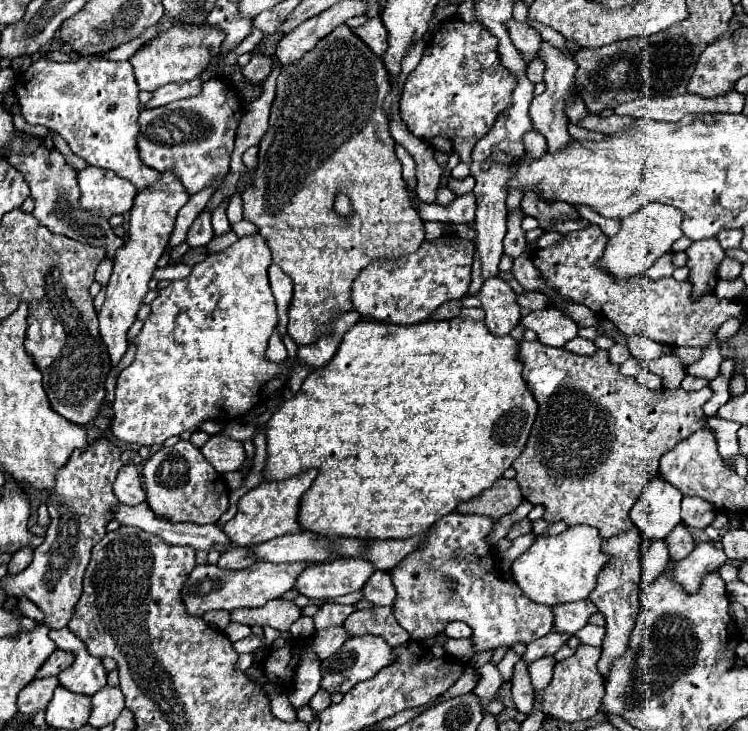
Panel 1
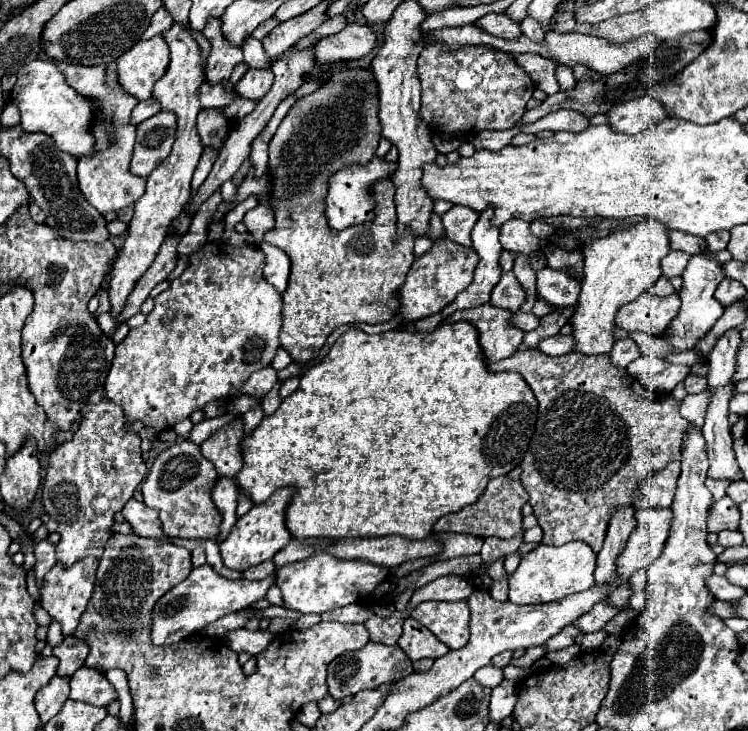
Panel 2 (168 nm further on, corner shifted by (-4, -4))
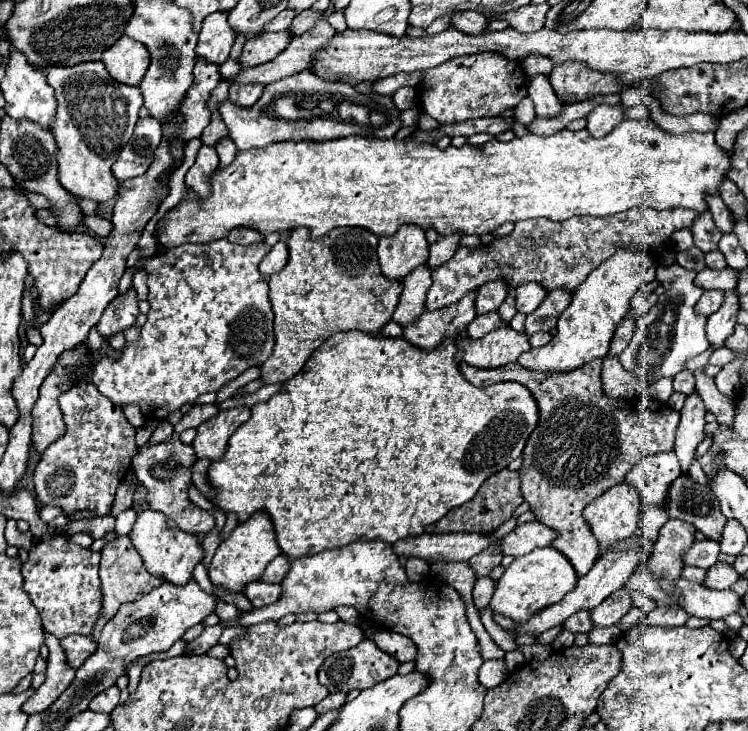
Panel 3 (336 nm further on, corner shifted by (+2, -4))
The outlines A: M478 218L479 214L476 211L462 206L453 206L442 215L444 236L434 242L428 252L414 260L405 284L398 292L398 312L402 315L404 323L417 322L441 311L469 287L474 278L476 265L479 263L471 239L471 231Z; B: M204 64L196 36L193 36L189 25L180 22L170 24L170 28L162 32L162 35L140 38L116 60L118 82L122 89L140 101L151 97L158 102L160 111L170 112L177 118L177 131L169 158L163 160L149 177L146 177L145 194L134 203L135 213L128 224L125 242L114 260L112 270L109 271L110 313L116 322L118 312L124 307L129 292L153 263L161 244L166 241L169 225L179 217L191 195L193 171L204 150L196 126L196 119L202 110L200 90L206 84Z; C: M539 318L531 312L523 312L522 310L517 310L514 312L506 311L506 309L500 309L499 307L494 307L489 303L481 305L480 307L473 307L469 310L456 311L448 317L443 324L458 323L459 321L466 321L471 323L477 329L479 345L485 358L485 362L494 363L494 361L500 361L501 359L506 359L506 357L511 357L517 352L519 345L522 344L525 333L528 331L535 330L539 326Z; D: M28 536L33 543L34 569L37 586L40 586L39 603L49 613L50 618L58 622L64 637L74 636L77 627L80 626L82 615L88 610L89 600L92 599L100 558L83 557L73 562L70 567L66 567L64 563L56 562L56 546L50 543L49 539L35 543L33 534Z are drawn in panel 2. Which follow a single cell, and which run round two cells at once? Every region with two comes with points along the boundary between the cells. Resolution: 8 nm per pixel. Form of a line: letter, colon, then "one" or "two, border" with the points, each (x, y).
A: two, border (443, 236), (459, 245), (471, 246)
B: two, border (162, 35), (161, 38), (168, 47), (168, 64), (164, 72), (153, 84), (151, 96)
C: two, border (512, 312), (508, 320), (514, 327), (517, 326), (525, 332)
D: two, border (56, 562), (41, 578), (41, 585)

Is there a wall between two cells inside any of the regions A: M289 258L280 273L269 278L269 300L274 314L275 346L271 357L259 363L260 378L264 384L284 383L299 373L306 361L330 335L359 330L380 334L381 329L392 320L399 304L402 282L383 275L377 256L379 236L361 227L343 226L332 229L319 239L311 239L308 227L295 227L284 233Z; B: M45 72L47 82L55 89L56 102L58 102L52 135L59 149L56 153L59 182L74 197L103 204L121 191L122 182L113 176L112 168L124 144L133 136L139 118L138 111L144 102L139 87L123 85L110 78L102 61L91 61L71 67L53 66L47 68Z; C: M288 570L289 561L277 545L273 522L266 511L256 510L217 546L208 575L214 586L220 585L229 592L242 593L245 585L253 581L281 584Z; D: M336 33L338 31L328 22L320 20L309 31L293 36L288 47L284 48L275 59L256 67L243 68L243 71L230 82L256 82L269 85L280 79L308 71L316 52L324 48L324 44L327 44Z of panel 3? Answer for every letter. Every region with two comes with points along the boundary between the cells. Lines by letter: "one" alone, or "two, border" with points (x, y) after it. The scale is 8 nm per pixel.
A: one
B: one
C: two, border (281, 553), (264, 568), (259, 575), (260, 579)
D: one

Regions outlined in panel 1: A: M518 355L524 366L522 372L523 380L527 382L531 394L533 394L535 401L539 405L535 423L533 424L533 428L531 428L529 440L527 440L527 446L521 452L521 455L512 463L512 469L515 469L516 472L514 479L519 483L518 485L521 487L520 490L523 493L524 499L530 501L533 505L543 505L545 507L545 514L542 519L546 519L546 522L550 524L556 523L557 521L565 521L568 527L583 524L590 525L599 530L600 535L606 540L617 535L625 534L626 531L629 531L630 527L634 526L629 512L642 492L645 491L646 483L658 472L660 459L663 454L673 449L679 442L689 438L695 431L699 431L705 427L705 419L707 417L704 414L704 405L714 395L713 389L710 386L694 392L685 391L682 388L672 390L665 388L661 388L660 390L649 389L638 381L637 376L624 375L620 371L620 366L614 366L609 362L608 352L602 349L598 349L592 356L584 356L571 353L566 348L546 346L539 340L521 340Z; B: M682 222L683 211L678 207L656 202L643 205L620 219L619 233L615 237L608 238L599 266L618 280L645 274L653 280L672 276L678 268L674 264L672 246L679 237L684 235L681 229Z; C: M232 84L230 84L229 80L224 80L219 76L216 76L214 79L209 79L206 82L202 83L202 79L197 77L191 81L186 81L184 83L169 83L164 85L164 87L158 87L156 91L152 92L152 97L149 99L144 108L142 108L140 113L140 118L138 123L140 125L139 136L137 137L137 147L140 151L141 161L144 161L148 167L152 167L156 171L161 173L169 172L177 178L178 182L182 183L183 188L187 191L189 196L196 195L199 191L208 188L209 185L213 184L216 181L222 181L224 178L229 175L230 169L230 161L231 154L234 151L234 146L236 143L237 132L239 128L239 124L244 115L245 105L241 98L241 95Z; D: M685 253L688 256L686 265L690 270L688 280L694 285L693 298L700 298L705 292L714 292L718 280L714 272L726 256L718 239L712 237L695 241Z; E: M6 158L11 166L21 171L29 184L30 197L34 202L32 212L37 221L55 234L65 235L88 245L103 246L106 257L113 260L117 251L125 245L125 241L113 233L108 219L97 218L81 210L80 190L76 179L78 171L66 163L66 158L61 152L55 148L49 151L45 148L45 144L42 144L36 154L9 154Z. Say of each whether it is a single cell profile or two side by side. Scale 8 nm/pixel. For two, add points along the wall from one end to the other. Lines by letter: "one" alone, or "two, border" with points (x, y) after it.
A: one
B: two, border (671, 251), (664, 252), (646, 270), (647, 273)
C: two, border (202, 83), (197, 93), (192, 96), (172, 100), (154, 108), (143, 108)
D: one
E: one

